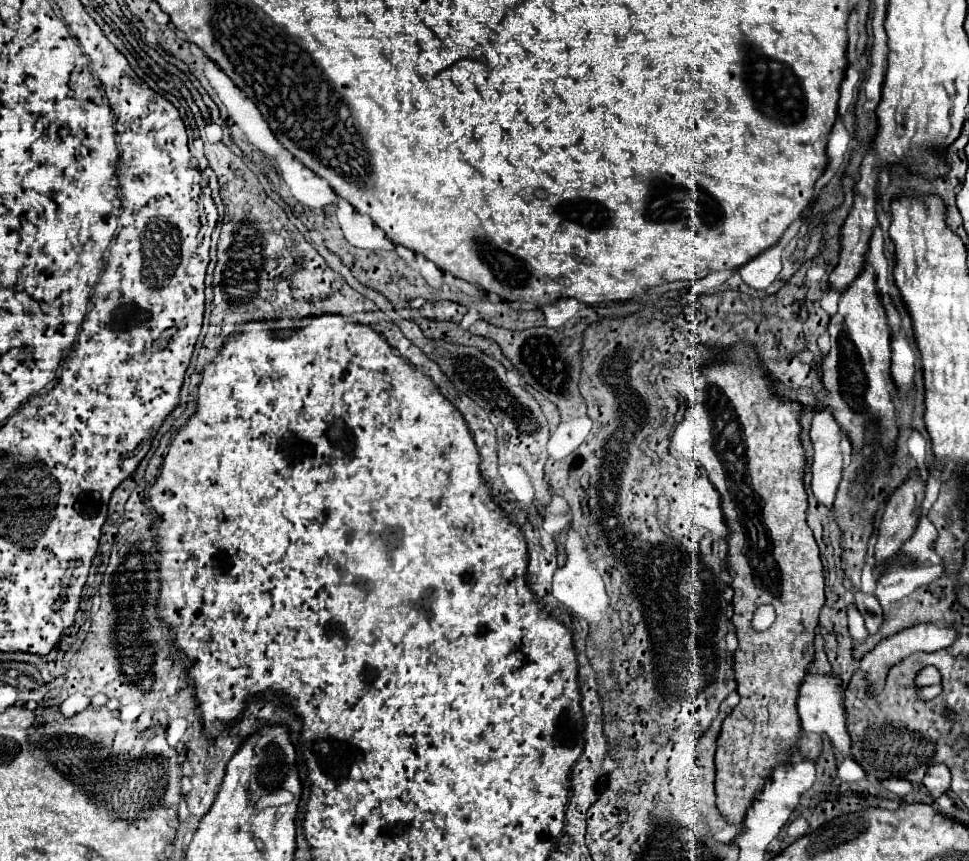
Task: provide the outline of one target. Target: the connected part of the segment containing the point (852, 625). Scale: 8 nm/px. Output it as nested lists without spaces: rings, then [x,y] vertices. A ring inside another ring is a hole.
[[[849,599],[849,605],[847,605],[847,613],[849,613],[849,633],[851,633],[853,641],[855,643],[863,643],[869,637],[869,633],[867,633],[865,625],[863,625],[861,613],[857,611],[855,605],[851,605],[851,599]]]

